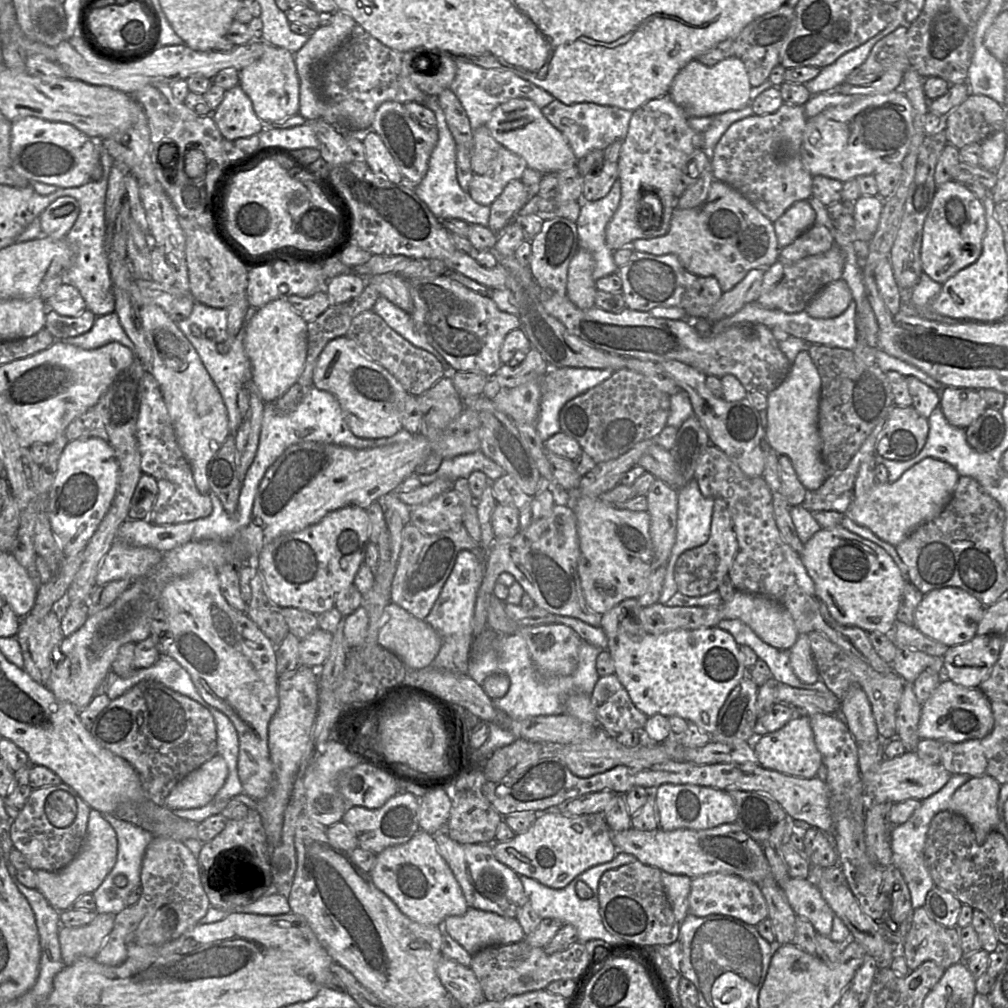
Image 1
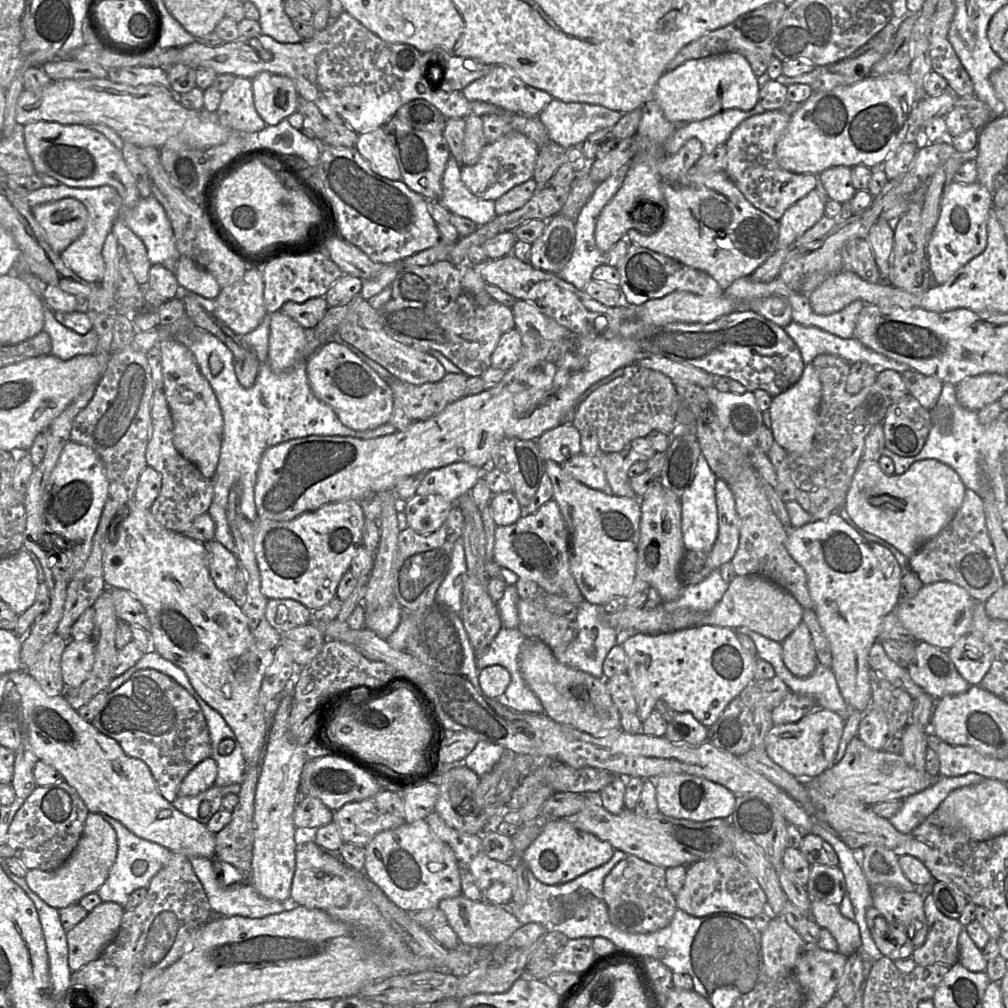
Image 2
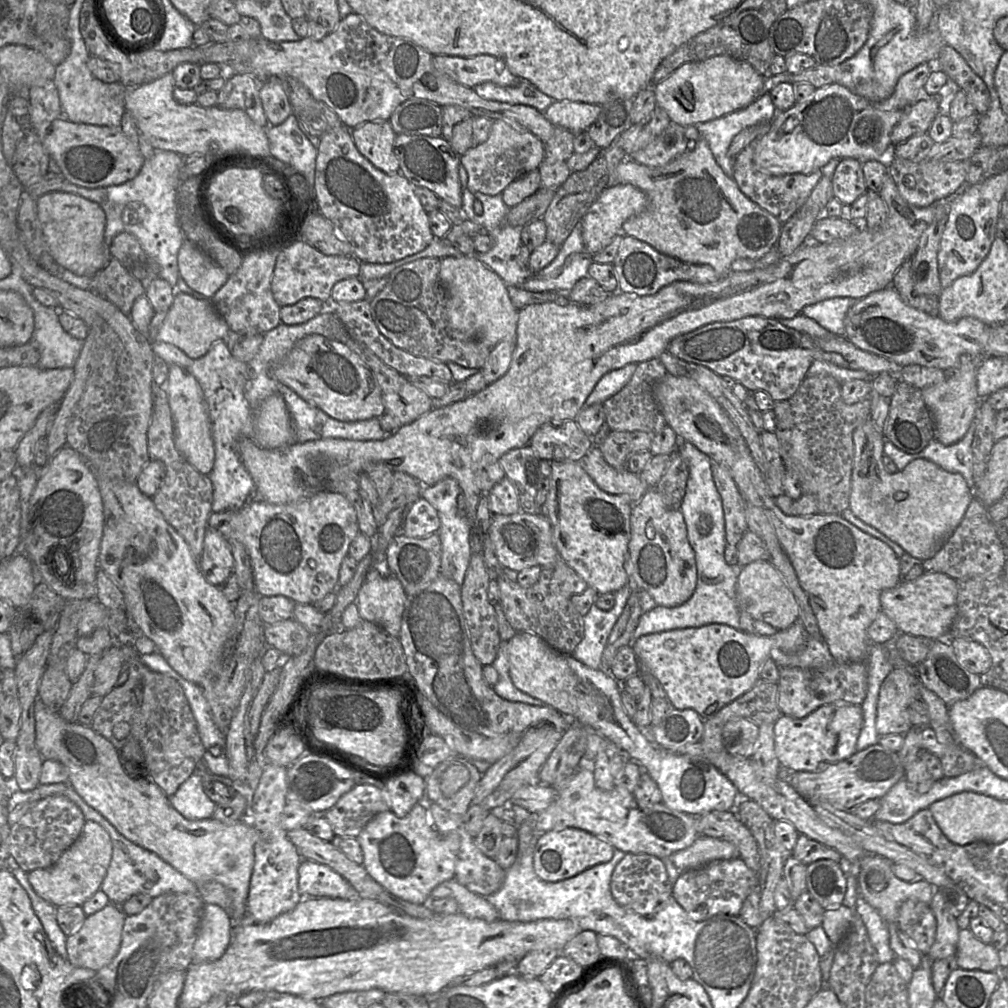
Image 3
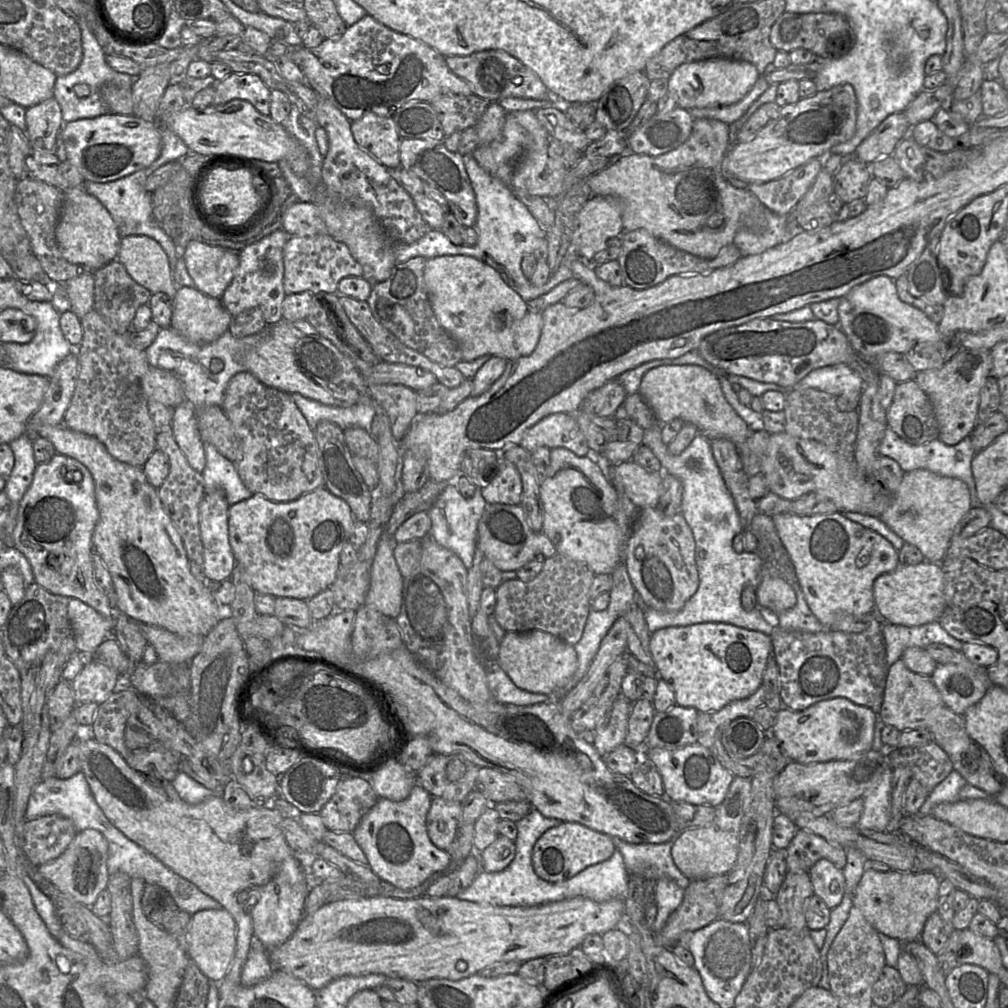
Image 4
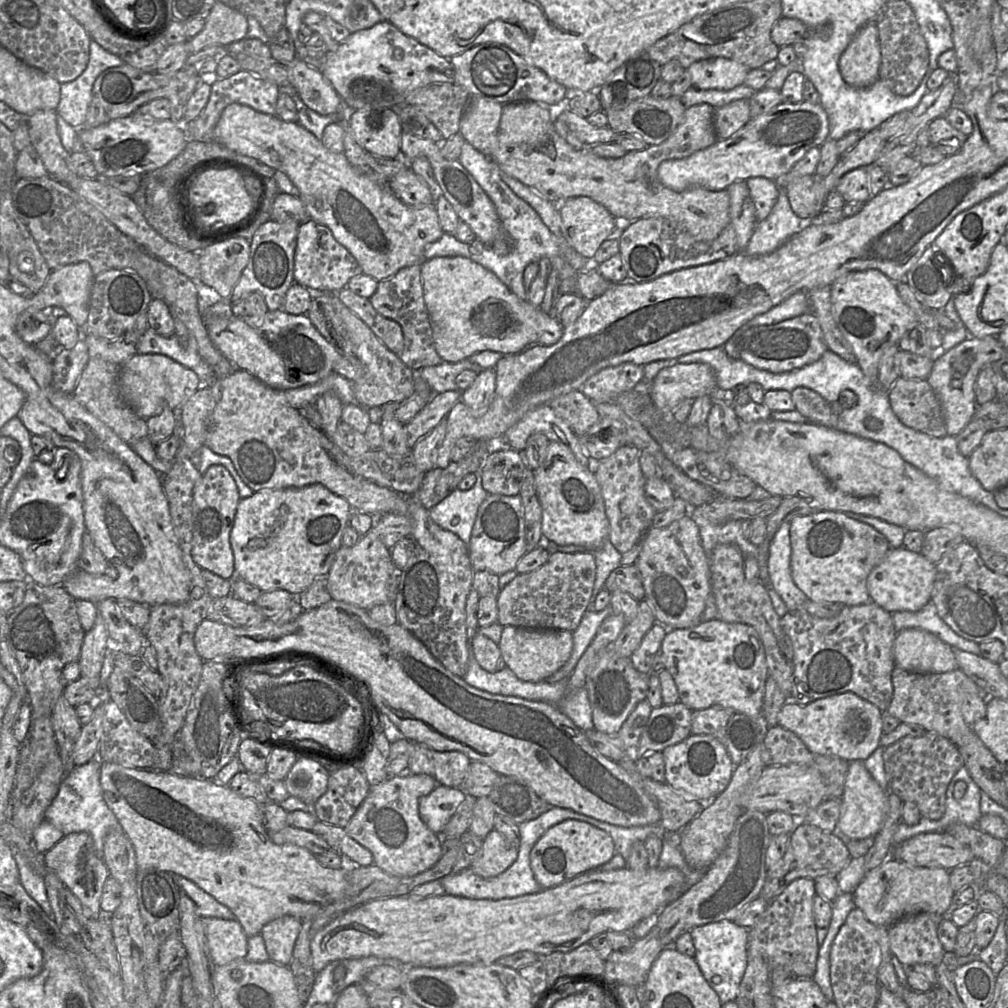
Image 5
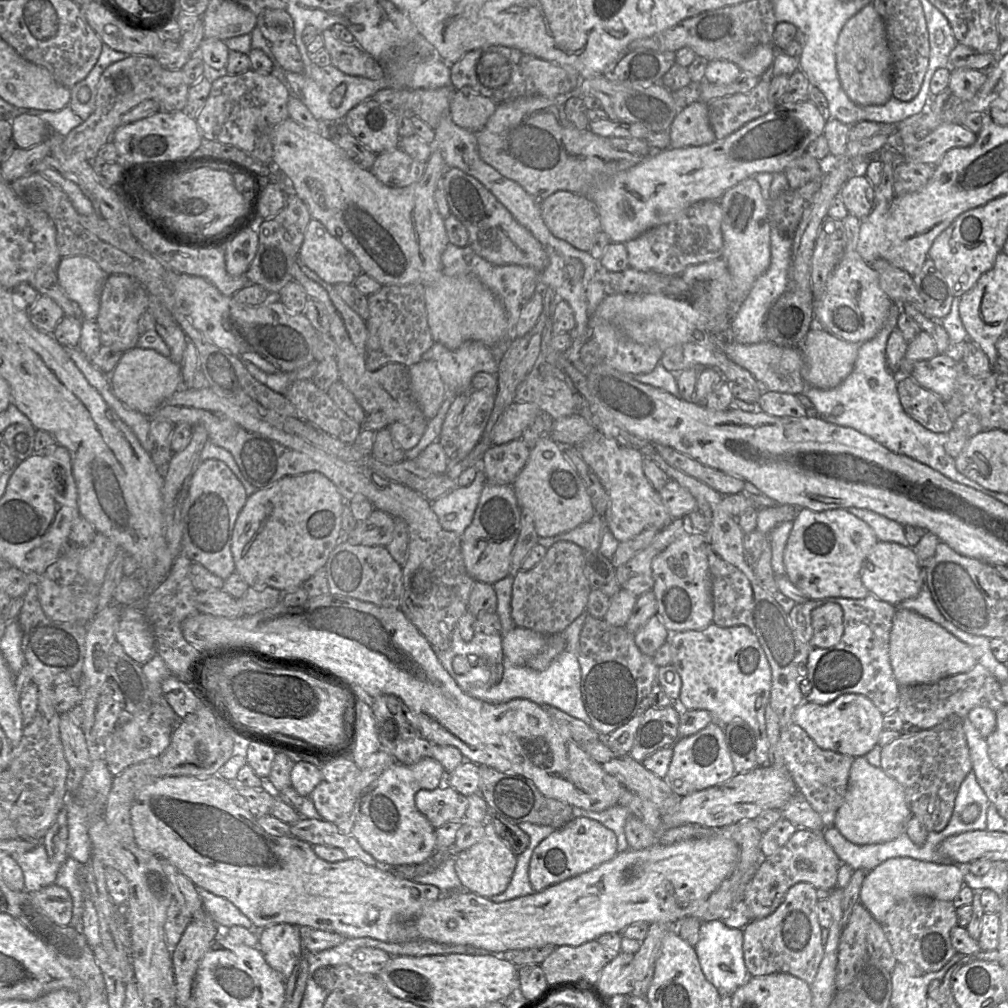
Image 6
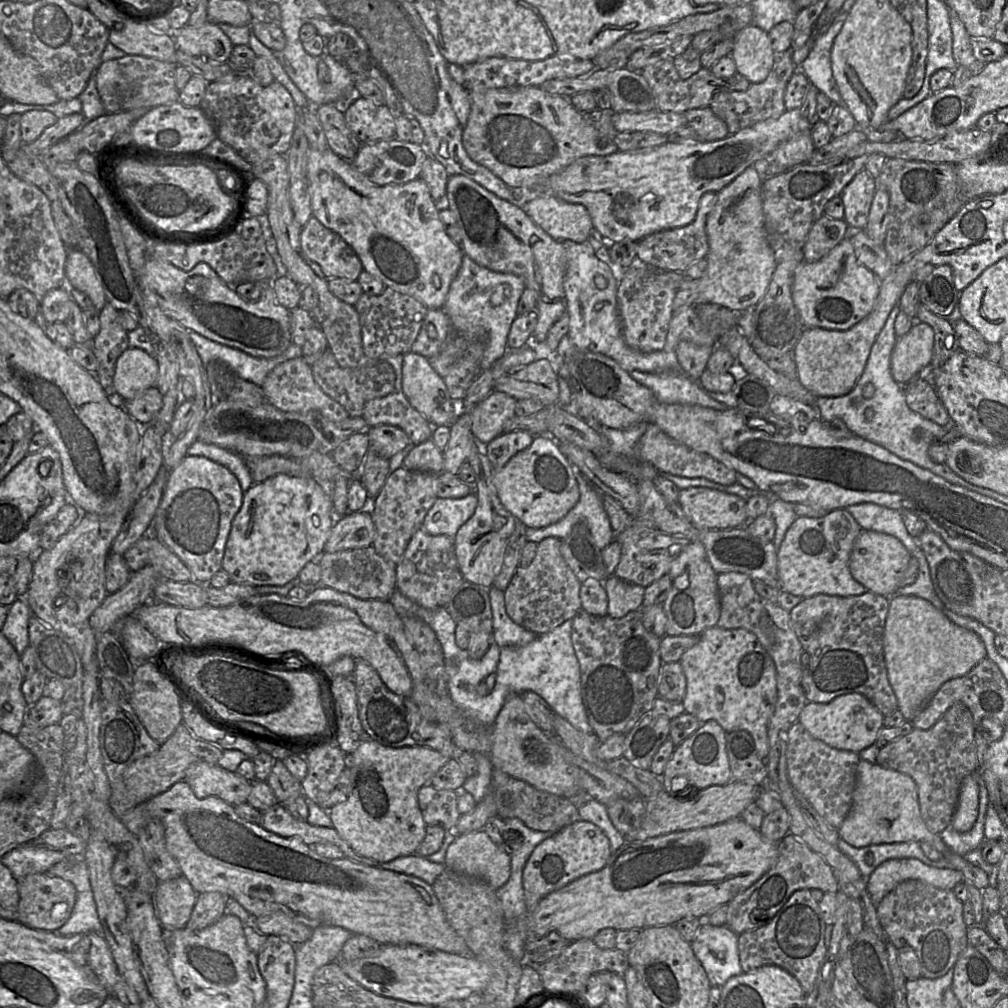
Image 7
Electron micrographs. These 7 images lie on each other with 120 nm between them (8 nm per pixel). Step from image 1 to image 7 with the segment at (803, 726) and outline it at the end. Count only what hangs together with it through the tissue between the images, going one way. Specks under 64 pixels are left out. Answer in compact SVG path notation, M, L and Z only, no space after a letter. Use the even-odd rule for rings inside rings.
M848 693L828 703L807 702L799 714L798 722L813 738L828 746L859 753L875 744L877 734L883 727L883 719L884 716L862 694Z

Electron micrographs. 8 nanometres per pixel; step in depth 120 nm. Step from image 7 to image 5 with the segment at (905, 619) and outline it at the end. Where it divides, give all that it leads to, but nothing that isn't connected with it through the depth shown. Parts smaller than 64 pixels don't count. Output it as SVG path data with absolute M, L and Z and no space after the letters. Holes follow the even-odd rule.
M921 629L897 632L893 656L896 666L912 673L944 673L958 668L953 647Z

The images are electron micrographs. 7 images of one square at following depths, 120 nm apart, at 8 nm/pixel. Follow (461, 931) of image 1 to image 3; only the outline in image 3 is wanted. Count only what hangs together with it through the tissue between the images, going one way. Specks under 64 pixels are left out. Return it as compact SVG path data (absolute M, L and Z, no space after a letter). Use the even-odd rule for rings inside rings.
M455 878L436 886L430 897L432 899L454 898L458 903L459 912L469 918L478 918L487 922L500 919L498 910L487 901L486 897L469 891Z

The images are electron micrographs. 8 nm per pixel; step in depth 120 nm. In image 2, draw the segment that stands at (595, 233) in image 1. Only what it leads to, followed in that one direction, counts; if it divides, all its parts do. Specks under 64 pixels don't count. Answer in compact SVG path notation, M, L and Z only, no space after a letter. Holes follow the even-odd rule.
M631 161L621 166L609 178L597 185L593 195L583 206L575 219L575 243L572 256L564 268L557 274L562 280L571 283L577 289L583 291L592 280L594 269L603 264L603 253L596 245L594 231L597 218L604 206L612 199L624 182L630 168Z

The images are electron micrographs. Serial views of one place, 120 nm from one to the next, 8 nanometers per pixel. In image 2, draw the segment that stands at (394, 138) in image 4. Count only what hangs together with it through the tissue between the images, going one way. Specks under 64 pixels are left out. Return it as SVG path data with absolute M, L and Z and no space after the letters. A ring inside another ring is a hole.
M383 127L358 135L355 148L376 174L392 181L402 180L393 147Z

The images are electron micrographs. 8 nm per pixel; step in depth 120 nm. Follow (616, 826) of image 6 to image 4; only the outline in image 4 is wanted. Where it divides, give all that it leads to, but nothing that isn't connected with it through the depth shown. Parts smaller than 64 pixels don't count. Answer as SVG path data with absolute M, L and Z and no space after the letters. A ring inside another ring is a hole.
M612 837L621 852L628 875L642 875L647 880L670 878L685 889L690 881L675 865L671 849L674 840L661 844L632 844L618 837Z

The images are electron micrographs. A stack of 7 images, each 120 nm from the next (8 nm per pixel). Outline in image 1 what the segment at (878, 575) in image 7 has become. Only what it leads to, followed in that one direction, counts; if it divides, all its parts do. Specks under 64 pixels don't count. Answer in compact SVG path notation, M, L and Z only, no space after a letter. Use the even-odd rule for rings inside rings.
M941 587L924 594L914 613L914 626L927 637L948 647L961 645L977 635L985 606L973 595L958 587Z

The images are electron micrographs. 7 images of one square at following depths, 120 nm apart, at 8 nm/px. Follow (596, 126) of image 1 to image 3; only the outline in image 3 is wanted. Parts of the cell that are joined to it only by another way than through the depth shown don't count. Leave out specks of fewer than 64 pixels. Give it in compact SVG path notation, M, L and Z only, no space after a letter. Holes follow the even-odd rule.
M554 100L543 112L554 127L563 127L574 135L586 131L597 119L602 105L569 100Z

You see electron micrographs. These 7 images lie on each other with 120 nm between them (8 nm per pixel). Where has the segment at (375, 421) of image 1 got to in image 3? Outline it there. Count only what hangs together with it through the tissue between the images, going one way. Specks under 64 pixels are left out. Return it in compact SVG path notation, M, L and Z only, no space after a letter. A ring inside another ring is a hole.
M319 334L298 340L273 367L272 374L280 383L334 419L355 422L385 413L381 389L370 369L347 346Z

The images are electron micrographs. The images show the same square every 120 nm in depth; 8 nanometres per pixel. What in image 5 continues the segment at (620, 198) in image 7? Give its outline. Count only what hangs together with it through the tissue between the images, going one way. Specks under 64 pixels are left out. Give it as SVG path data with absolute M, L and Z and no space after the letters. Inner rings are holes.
M780 103L770 111L750 119L728 139L682 159L663 161L657 170L659 181L667 188L682 192L691 187L721 191L738 181L754 177L776 180L787 174L809 149L820 147L829 137L829 120L820 103Z

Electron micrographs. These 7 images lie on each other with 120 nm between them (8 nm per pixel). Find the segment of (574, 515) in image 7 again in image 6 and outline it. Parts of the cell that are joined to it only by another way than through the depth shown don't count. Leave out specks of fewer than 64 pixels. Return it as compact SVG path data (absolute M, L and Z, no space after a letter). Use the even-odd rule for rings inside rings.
M595 513L588 522L585 522L568 532L553 537L539 537L538 545L548 549L556 542L568 541L577 544L585 550L597 551L601 544L603 525L603 518Z

